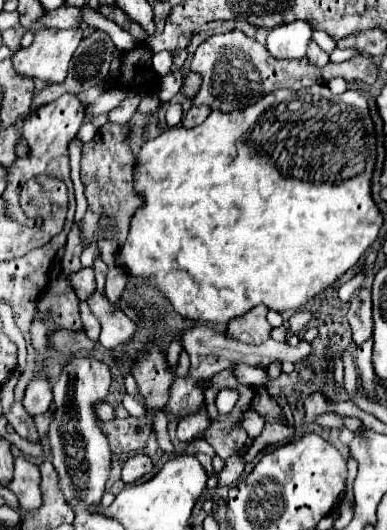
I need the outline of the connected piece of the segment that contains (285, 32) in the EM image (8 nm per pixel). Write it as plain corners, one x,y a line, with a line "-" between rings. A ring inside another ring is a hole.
306,21
284,23
270,31
266,39
266,49
276,59
300,59
306,57
308,43
312,41
312,29

